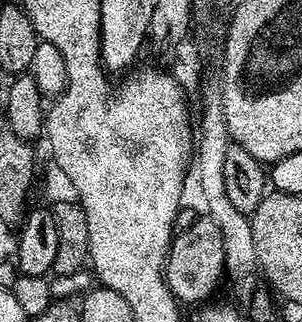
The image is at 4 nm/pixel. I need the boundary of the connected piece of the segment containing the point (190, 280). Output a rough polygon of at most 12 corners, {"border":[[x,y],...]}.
{"border":[[201,215],[167,251],[164,279],[201,305],[225,277],[219,227]]}

